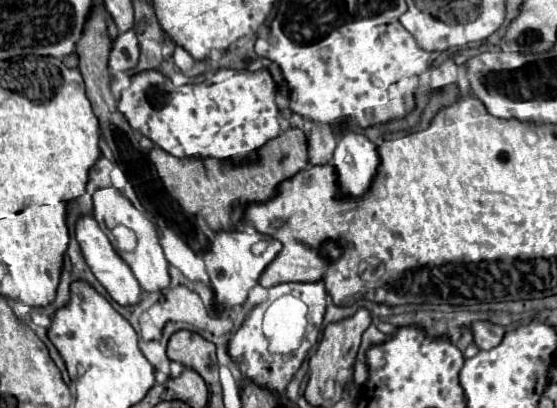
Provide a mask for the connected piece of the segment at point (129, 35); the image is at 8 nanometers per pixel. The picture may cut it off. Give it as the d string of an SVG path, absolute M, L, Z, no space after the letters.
M130 29L126 33L120 33L114 41L112 53L110 53L110 69L112 71L134 71L140 59L140 47L136 33Z

